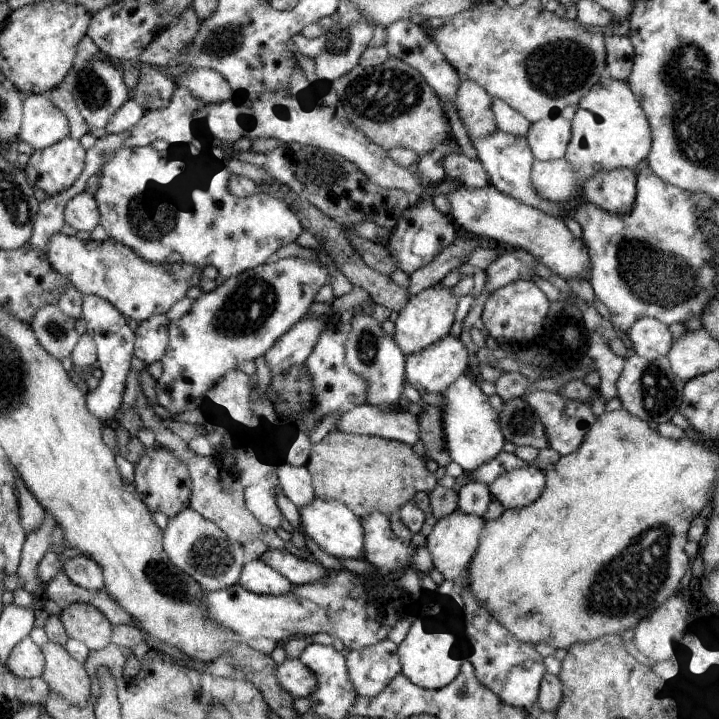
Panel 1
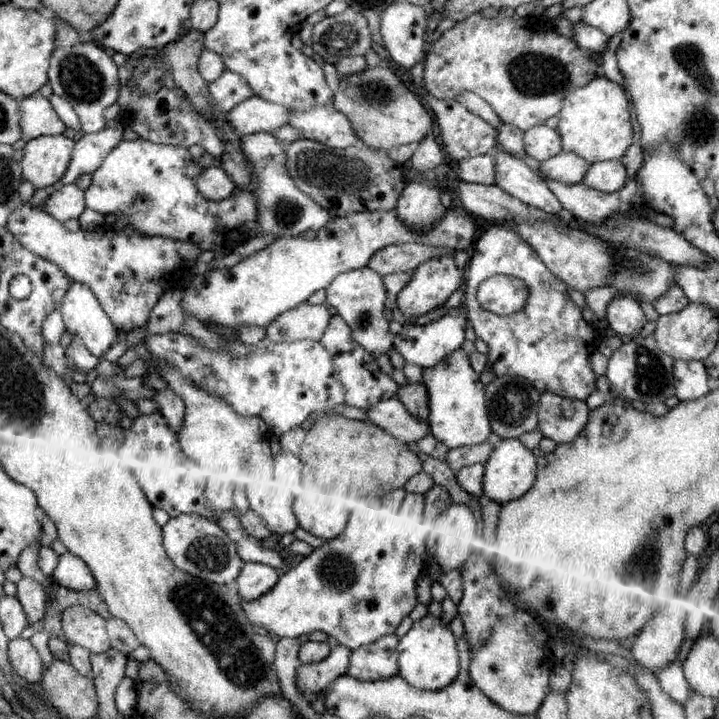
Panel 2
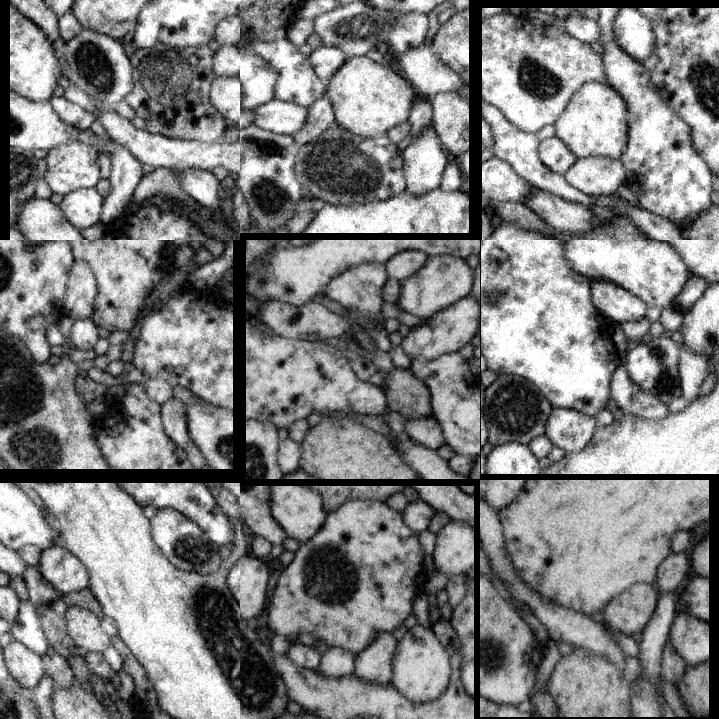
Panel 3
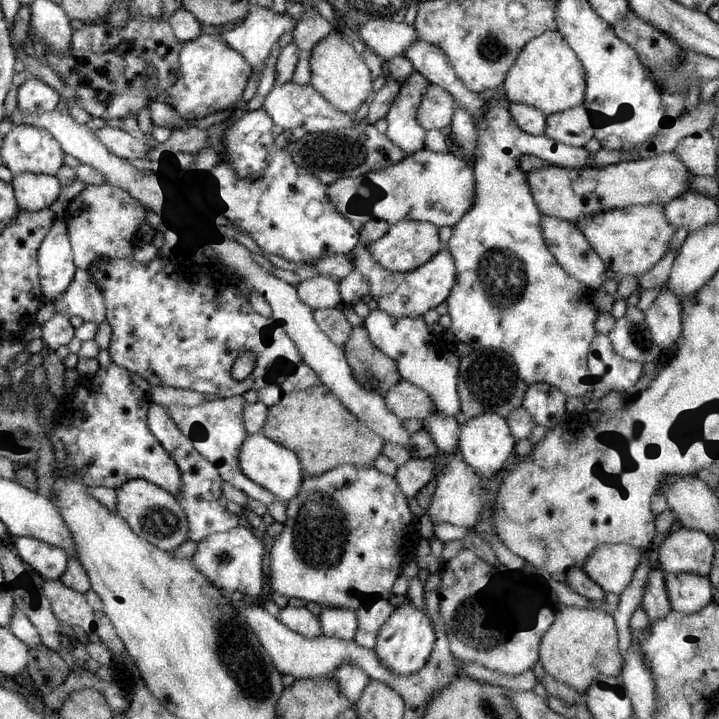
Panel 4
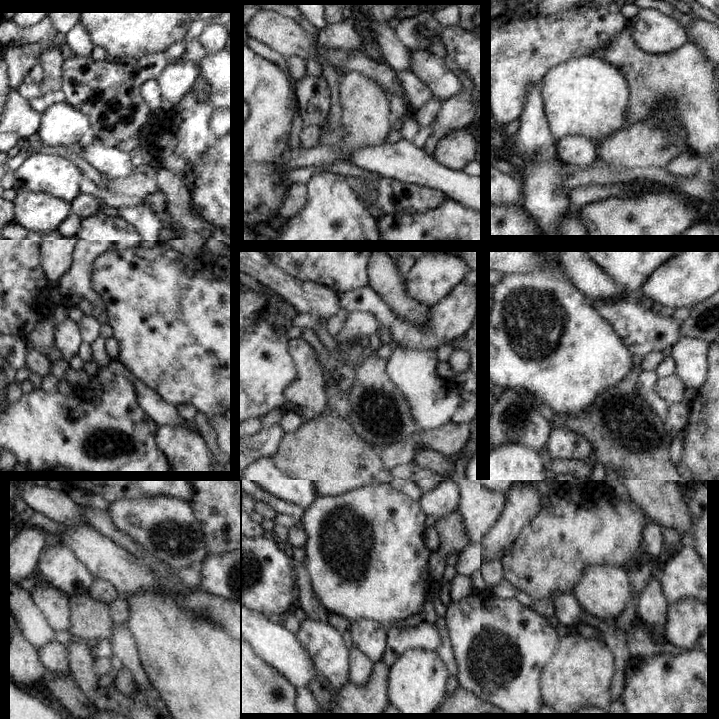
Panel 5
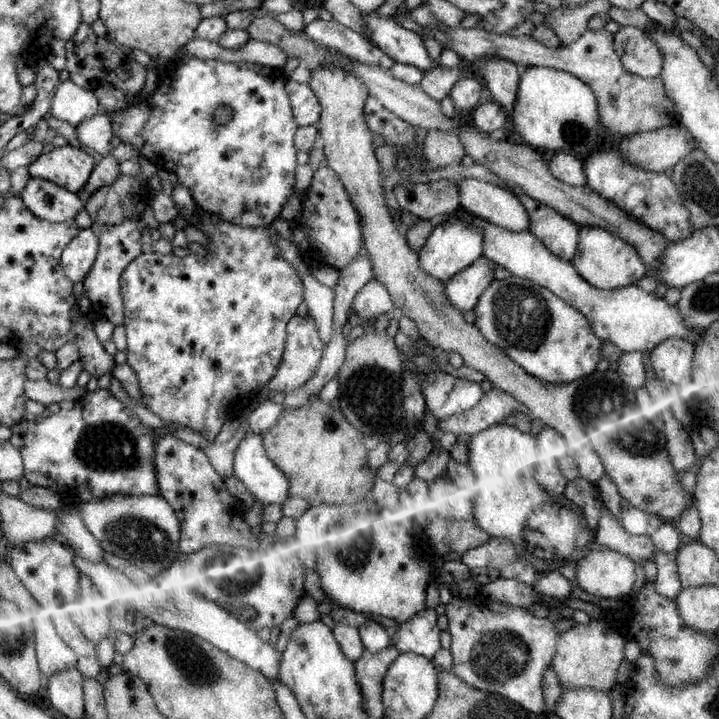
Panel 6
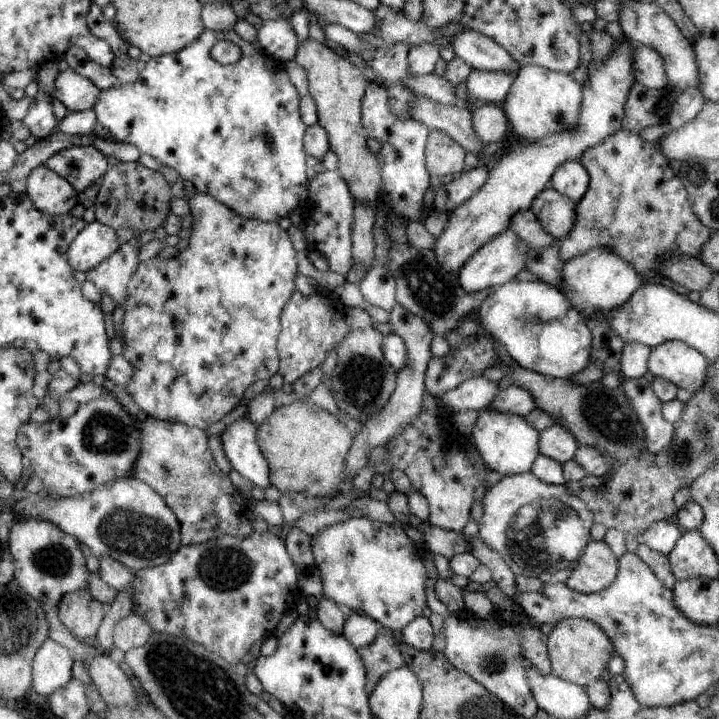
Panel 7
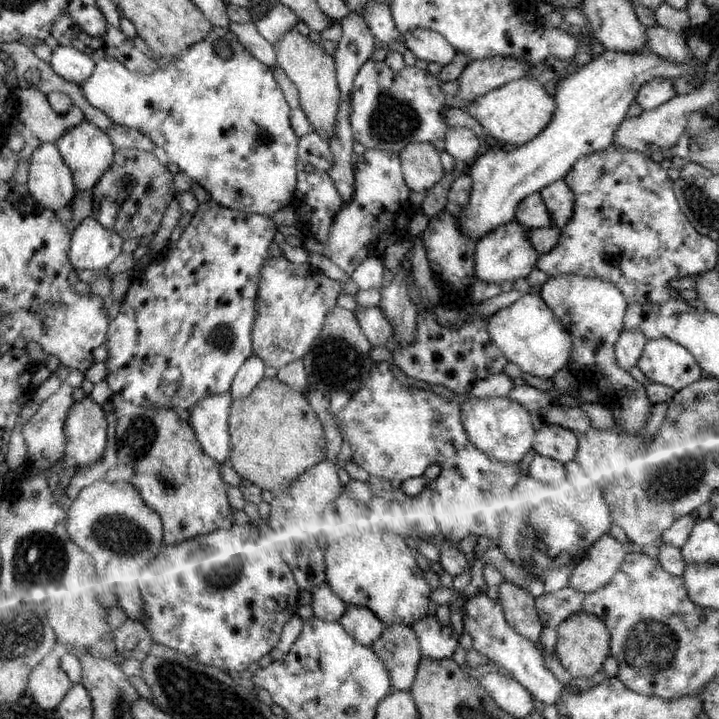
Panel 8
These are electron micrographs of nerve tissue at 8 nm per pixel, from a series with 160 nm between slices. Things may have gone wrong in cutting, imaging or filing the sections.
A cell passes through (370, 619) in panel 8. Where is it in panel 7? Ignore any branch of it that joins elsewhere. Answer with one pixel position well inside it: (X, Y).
(360, 629)

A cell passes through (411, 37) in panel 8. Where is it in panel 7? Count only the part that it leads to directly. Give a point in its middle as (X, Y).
(483, 53)

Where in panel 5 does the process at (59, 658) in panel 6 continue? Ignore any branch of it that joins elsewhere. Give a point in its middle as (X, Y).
(36, 627)

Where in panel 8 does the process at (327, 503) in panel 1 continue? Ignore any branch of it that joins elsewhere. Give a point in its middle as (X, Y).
(210, 418)

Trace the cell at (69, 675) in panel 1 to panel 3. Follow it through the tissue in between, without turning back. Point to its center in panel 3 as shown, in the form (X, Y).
(78, 713)

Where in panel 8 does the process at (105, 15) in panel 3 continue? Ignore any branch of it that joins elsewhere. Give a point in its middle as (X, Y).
(156, 3)

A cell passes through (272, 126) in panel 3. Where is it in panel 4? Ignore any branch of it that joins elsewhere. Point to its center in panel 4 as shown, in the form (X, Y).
(292, 107)

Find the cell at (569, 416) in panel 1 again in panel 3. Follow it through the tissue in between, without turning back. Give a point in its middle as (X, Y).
(567, 430)

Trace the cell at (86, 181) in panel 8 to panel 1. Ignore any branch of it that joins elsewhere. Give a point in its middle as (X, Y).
(55, 169)

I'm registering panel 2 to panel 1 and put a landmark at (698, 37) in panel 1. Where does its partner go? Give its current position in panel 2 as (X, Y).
(688, 33)

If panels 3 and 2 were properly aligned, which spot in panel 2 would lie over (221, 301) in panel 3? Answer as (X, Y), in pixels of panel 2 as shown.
(219, 310)

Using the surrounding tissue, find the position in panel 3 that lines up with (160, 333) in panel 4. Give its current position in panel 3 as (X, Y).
(178, 343)

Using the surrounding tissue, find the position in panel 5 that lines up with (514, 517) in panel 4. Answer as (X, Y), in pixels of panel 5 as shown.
(520, 548)

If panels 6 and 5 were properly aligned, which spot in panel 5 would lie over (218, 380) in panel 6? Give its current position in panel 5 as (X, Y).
(213, 373)

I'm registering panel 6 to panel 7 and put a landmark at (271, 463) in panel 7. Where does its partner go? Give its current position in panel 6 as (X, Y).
(266, 465)

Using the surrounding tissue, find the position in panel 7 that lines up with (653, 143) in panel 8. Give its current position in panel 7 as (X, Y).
(660, 131)

